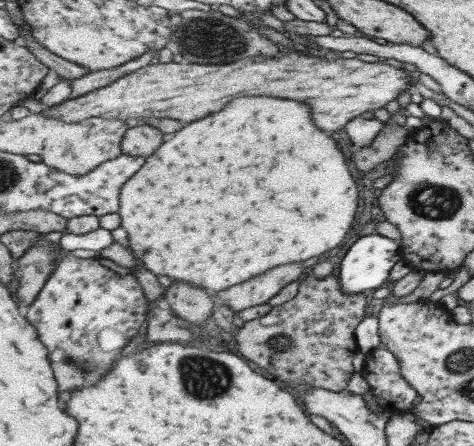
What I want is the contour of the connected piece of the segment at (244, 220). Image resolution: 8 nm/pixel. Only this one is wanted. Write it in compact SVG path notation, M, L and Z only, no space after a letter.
M269 96L233 100L223 112L185 126L169 142L165 142L163 148L155 152L155 156L147 160L147 164L143 166L143 172L139 172L135 180L129 180L126 184L127 186L122 188L121 208L118 214L121 220L120 226L127 230L136 258L141 258L144 266L157 276L168 276L171 280L191 282L199 288L214 290L216 293L243 284L281 264L303 262L303 260L311 262L311 259L337 248L347 238L347 232L353 226L360 203L359 187L349 170L349 164L343 152L339 150L339 144L315 126L309 106L297 100L281 100L281 98L269 98Z

